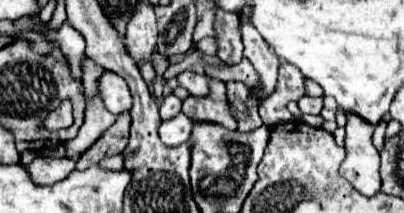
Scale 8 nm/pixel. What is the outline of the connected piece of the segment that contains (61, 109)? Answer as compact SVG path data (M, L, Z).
M62 100L60 106L56 110L52 110L46 118L44 118L44 128L46 130L60 130L60 128L68 128L72 124L72 102L70 100Z

